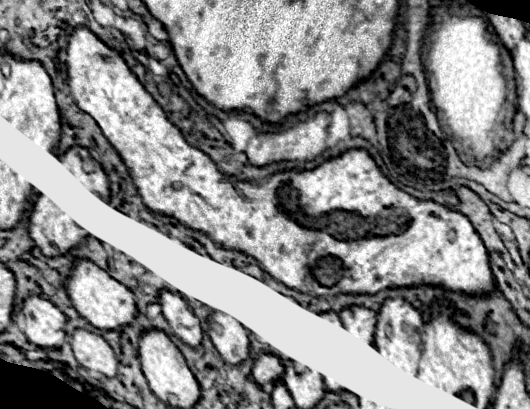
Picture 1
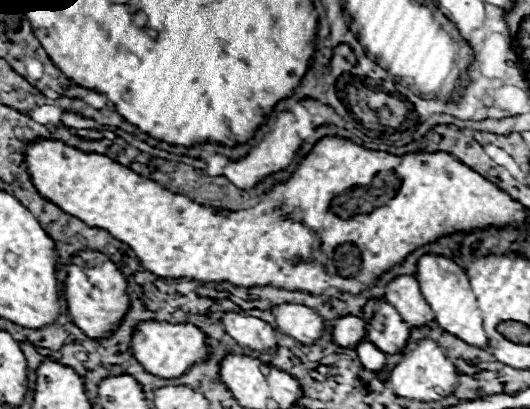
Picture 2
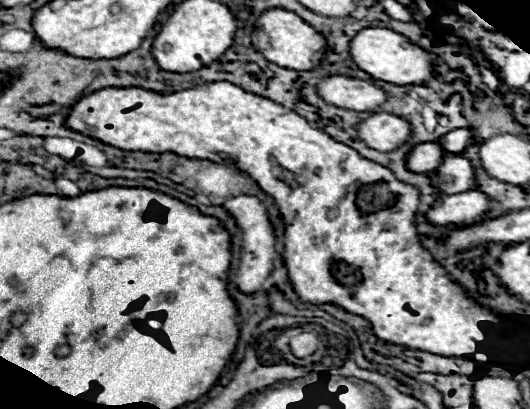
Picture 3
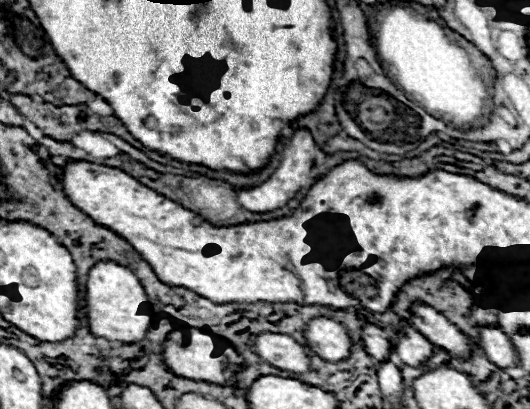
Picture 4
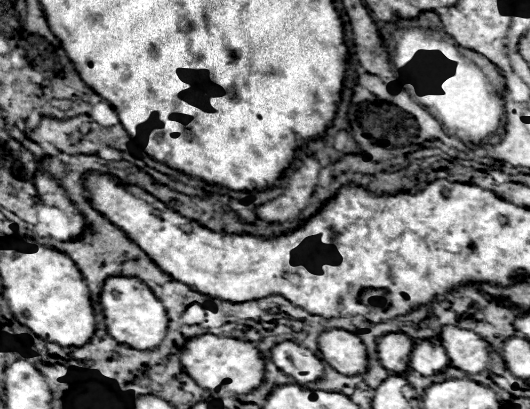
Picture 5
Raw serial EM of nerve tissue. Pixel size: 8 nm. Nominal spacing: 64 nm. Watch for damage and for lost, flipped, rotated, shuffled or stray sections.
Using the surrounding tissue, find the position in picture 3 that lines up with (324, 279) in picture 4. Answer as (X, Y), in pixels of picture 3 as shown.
(355, 179)

